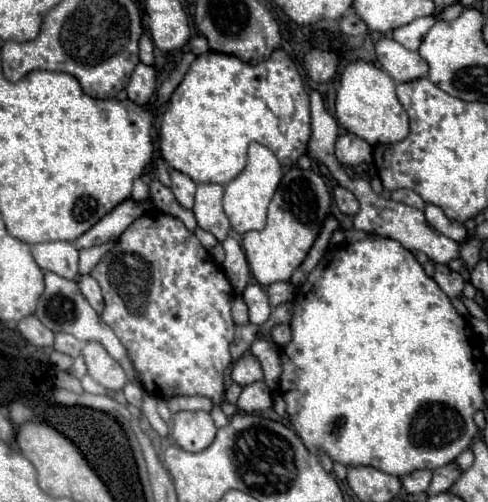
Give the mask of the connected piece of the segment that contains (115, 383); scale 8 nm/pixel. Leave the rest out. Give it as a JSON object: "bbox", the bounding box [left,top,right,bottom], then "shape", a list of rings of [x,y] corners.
{"bbox":[81,343,127,391],"shape":[[[85,343],[81,355],[85,357],[89,375],[97,383],[101,383],[109,391],[123,389],[123,385],[127,383],[127,375],[123,371],[123,367],[113,357],[109,357],[109,353],[103,349],[103,345]]]}

